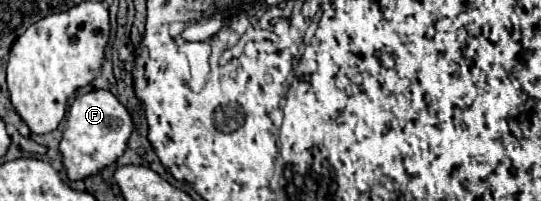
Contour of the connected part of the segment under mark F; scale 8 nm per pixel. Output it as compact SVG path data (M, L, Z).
M91 90L83 96L77 96L69 108L67 128L59 146L69 180L83 180L113 164L125 152L131 132L131 114L109 90Z

